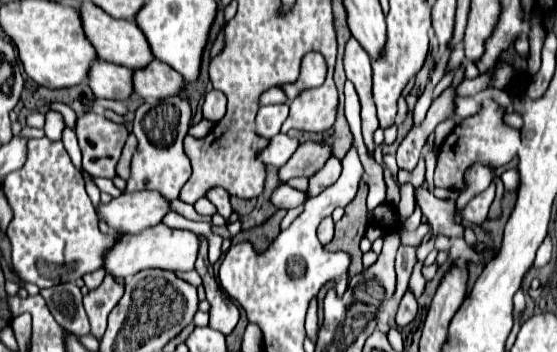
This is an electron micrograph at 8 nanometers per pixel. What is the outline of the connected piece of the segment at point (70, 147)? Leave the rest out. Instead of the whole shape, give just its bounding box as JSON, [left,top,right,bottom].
[62,126,83,171]

